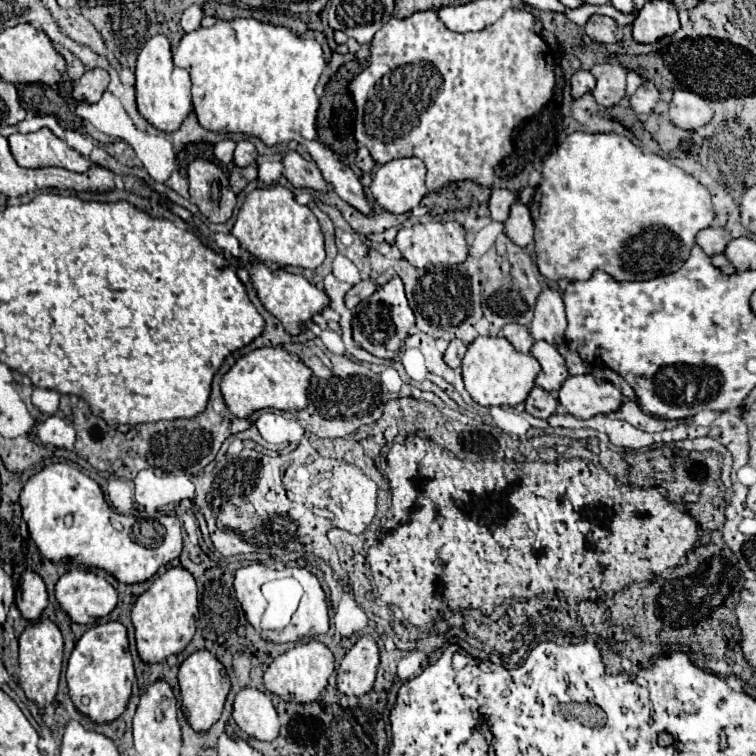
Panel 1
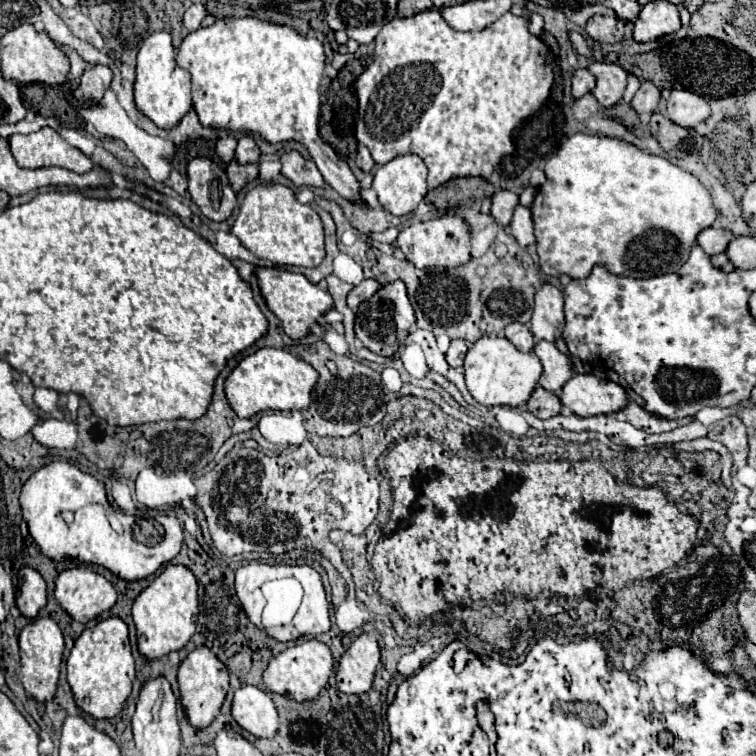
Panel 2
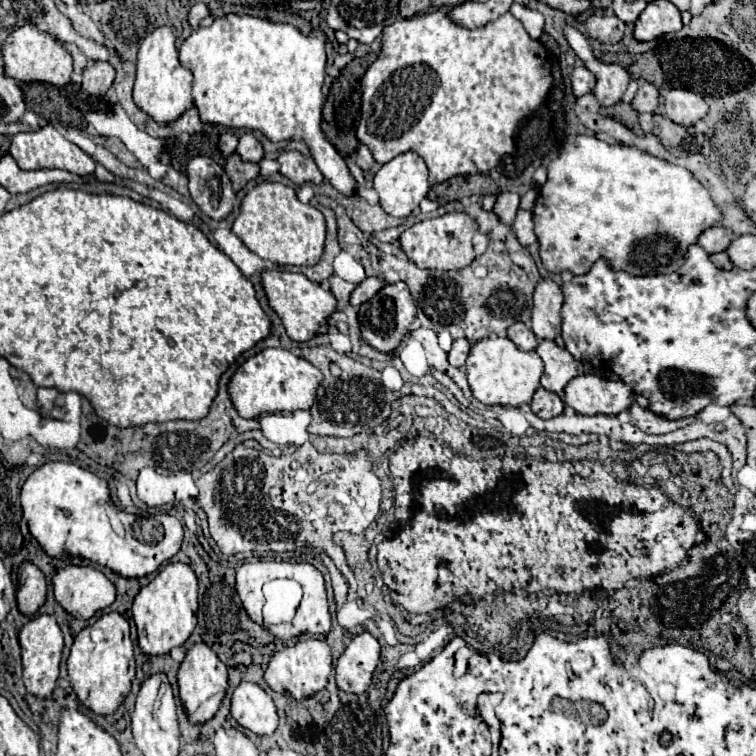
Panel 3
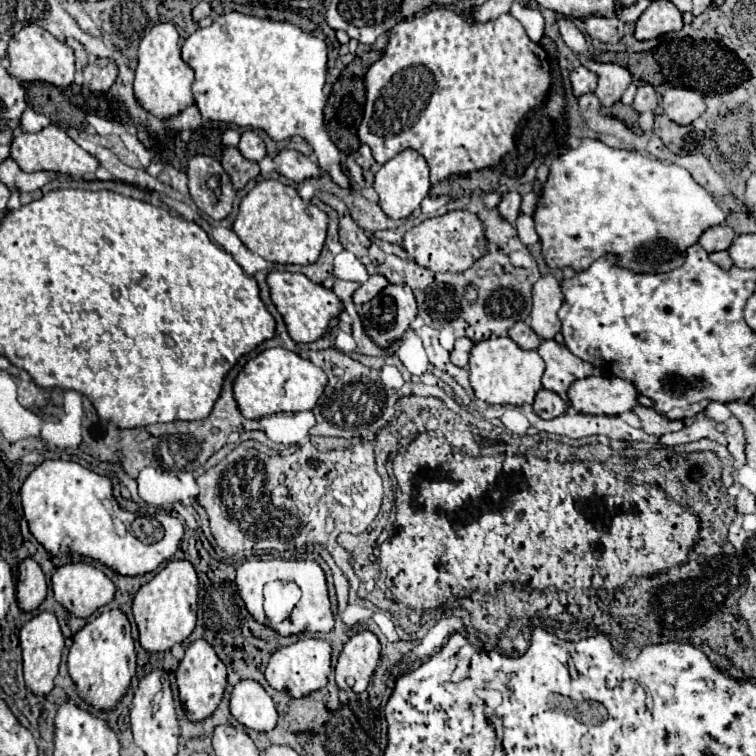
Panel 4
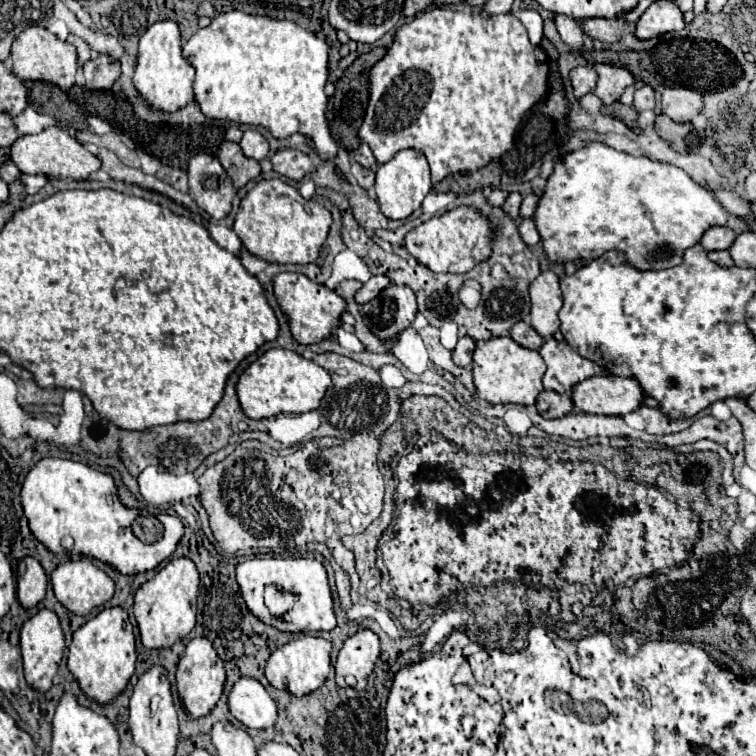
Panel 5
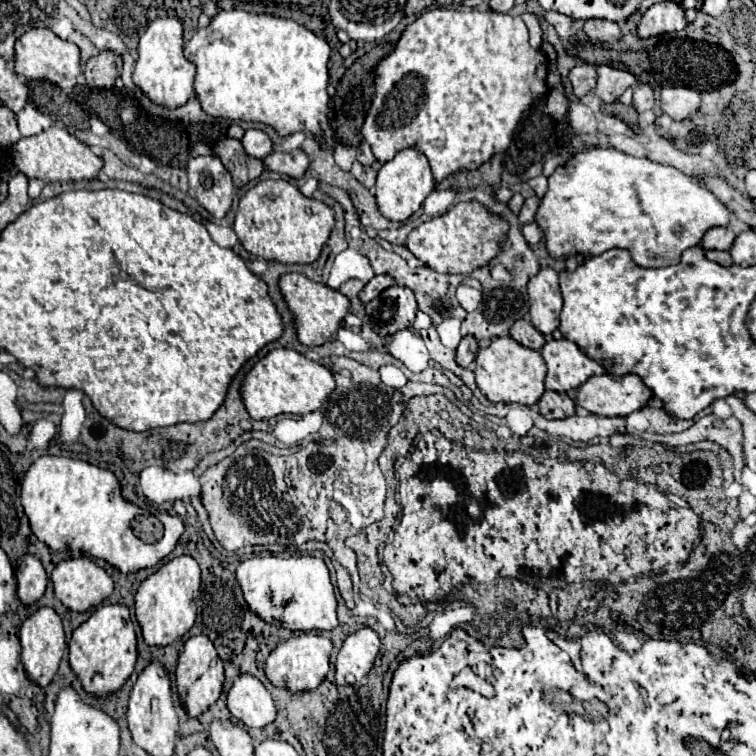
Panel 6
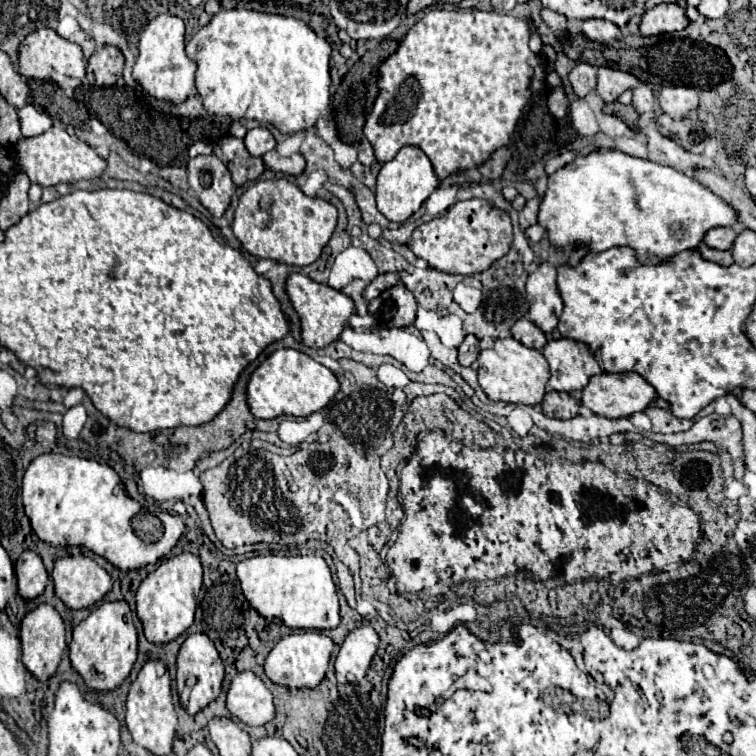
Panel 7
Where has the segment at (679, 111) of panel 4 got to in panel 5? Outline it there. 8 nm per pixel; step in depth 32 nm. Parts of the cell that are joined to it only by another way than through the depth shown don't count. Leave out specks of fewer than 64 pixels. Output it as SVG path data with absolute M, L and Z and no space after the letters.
M666 88L662 92L662 112L674 122L692 122L704 108L702 94L690 88Z

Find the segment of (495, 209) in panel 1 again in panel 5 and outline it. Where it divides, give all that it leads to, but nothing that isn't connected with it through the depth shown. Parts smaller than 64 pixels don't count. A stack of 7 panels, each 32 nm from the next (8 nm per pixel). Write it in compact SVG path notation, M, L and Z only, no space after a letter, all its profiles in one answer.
M510 192L508 198L502 204L502 210L512 218L518 220L520 218L520 204L522 204L522 196L518 192Z

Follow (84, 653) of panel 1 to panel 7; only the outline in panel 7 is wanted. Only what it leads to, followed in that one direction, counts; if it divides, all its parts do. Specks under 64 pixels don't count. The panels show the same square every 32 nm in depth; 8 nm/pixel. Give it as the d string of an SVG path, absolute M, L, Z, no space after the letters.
M104 602L84 622L74 628L70 642L72 668L84 678L88 690L106 692L118 688L134 668L138 654L138 636L130 606L122 602Z

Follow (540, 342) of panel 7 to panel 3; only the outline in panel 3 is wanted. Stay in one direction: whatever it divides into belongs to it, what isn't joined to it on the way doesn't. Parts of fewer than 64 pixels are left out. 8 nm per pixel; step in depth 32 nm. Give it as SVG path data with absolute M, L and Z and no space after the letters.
M516 322L506 330L506 336L520 348L520 350L534 350L538 340L534 336L534 332L524 324L524 322Z

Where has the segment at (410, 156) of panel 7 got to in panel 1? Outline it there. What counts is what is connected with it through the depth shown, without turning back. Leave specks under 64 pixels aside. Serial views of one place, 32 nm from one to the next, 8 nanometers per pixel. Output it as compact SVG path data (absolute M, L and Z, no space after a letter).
M398 158L378 168L370 192L380 208L392 214L406 214L428 194L424 178L426 166L420 158Z

